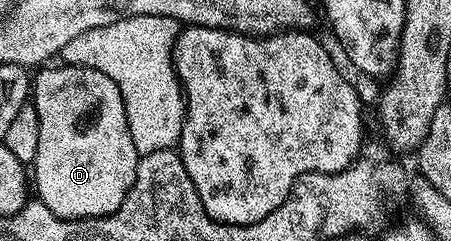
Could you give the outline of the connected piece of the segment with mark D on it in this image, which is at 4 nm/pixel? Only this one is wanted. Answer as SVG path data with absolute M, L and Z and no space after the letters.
M58 63L55 69L42 67L32 77L32 104L36 115L40 119L40 143L36 146L36 159L32 162L32 185L38 188L37 200L42 201L58 217L77 219L80 217L106 217L109 213L115 213L124 203L128 191L133 187L134 180L138 177L138 158L136 143L132 143L132 131L128 127L124 99L120 95L120 87L104 75L104 71L96 71L87 65L68 65Z

